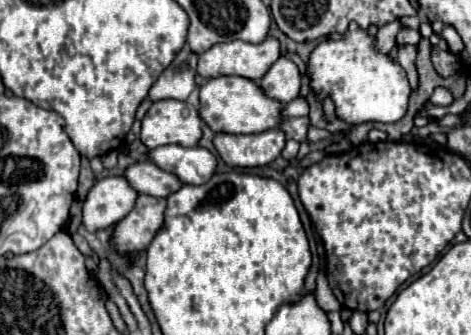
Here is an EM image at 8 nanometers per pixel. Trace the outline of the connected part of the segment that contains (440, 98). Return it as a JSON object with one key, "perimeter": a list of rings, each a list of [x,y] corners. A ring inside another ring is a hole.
{"perimeter":[[[437,87],[433,91],[433,95],[431,95],[431,103],[435,103],[435,105],[451,105],[453,103],[453,95],[445,87]]]}

